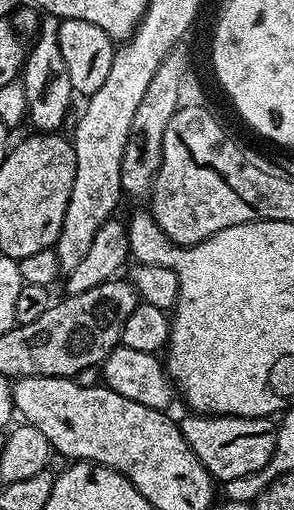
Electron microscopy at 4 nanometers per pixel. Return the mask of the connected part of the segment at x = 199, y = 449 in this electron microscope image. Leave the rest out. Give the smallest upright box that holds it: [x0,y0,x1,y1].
[179,413,277,482]

